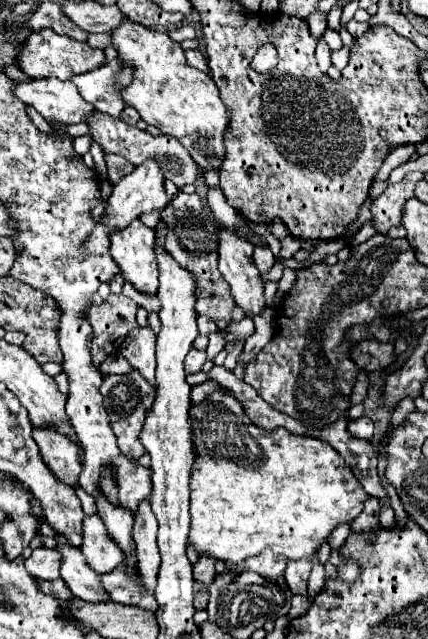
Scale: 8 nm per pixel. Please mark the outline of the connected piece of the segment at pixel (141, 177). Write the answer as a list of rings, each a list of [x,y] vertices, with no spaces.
[[[146,159],[142,165],[134,167],[134,171],[126,177],[120,179],[120,183],[114,185],[112,195],[108,199],[108,207],[104,211],[104,221],[100,225],[96,225],[96,229],[92,231],[92,237],[88,239],[88,253],[104,253],[110,245],[108,245],[108,237],[112,233],[112,229],[120,229],[122,225],[128,225],[130,221],[134,221],[136,217],[140,217],[142,213],[154,211],[154,209],[162,209],[168,203],[168,195],[164,189],[164,175],[160,171],[160,163],[158,159]]]

